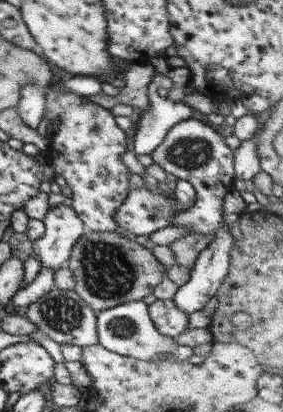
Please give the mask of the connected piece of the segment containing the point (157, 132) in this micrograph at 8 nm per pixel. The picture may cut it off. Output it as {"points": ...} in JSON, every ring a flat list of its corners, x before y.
{"points":[[156,72,147,89,149,109,136,114,139,120,133,124,133,151,136,155,150,154,163,142,173,125,192,116,191,107,160,97,157,92,159,88,170,91,173,82,171,78]]}

